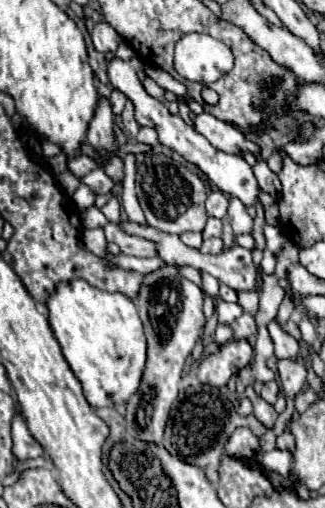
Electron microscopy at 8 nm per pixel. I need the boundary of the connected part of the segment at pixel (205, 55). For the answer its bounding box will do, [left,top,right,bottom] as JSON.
[175,33,231,83]

